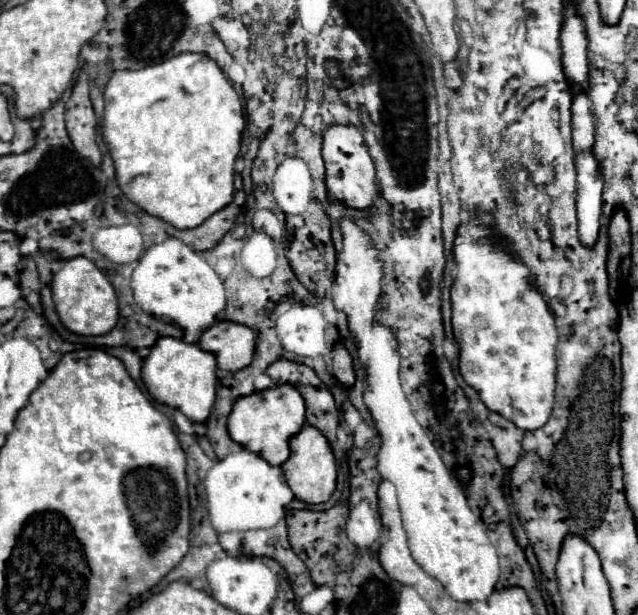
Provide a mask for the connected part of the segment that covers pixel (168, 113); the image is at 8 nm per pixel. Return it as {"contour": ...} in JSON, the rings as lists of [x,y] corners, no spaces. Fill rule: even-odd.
{"contour":[[[181,53],[179,57],[173,57],[171,61],[163,61],[157,65],[149,65],[137,71],[115,71],[113,77],[109,79],[107,87],[105,87],[105,113],[103,113],[103,141],[109,147],[111,159],[115,163],[115,173],[117,173],[117,183],[121,187],[121,191],[125,193],[125,197],[135,203],[137,207],[141,207],[143,211],[147,211],[153,217],[163,219],[165,223],[173,225],[175,229],[193,229],[199,227],[205,219],[209,219],[213,213],[221,211],[225,205],[229,205],[233,201],[233,175],[235,175],[235,159],[239,155],[241,149],[241,133],[245,129],[245,119],[243,119],[243,103],[239,99],[239,95],[235,93],[231,81],[223,75],[223,71],[215,65],[215,61],[211,61],[205,53]]]}

